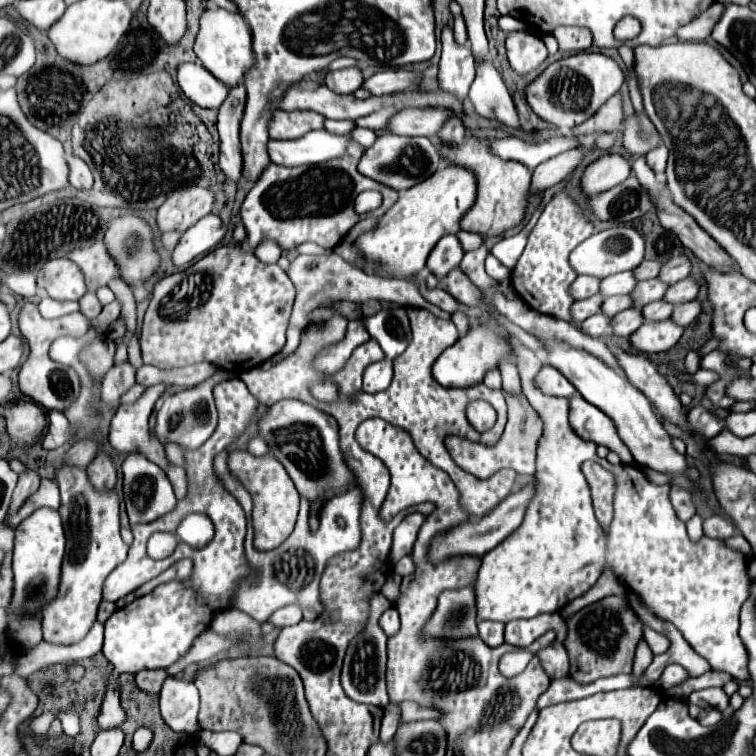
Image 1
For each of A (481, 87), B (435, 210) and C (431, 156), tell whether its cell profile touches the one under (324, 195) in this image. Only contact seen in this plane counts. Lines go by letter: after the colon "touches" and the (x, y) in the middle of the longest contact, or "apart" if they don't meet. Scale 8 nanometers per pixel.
A: apart
B: touches (391, 205)
C: touches (371, 177)

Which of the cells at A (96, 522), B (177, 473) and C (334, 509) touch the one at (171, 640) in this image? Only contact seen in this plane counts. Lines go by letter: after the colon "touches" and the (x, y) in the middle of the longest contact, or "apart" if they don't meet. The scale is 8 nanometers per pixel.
A: touches (111, 571)
B: touches (187, 483)
C: touches (239, 505)

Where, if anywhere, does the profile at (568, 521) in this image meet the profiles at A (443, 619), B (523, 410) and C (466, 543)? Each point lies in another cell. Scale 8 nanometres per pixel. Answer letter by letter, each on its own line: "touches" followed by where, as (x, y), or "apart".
A: touches (475, 602)
B: touches (540, 434)
C: touches (519, 525)

